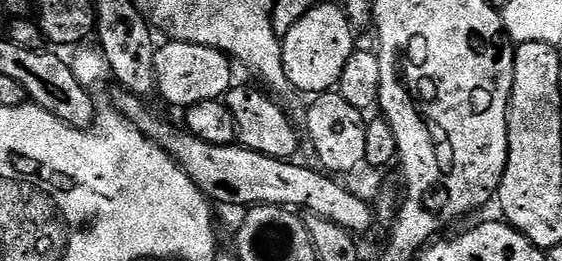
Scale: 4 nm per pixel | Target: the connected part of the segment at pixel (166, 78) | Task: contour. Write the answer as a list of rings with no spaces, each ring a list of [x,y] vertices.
[[[167,40],[155,51],[155,71],[159,77],[158,97],[163,97],[171,106],[186,108],[202,102],[218,102],[226,95],[233,85],[231,79],[232,59],[221,50],[215,50],[212,46],[198,46],[192,42],[176,42]]]

